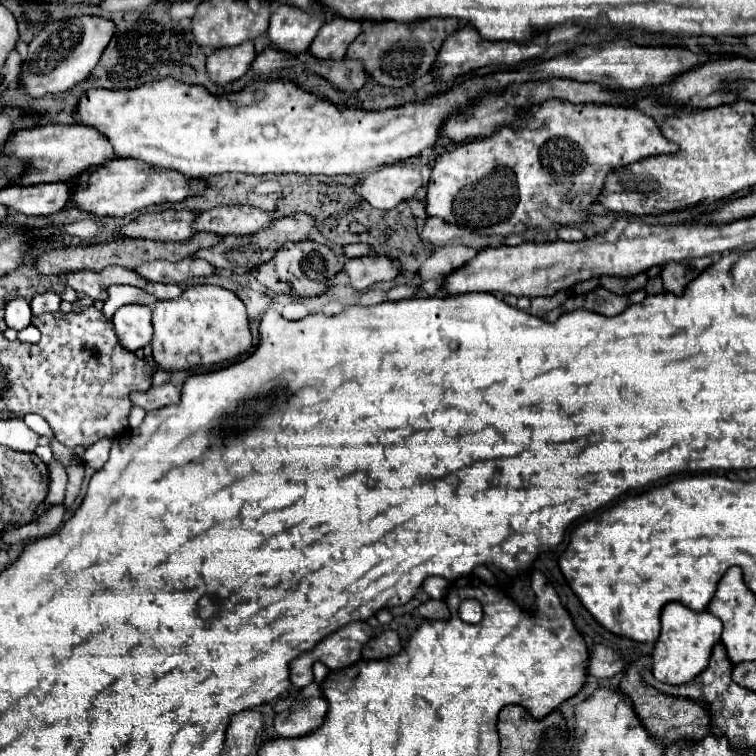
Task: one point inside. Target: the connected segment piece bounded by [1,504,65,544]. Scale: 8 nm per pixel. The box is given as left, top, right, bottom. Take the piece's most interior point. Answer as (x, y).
(52, 517)

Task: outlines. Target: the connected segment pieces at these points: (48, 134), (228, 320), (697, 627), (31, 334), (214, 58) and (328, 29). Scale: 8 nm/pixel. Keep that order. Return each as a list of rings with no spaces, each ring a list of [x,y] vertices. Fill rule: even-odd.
[[[45,124],[31,130],[19,130],[9,138],[3,152],[7,156],[29,160],[29,170],[19,182],[23,186],[39,184],[39,182],[67,182],[87,172],[87,168],[91,170],[93,166],[117,158],[107,136],[85,124]]]
[[[189,286],[175,300],[157,300],[153,308],[153,358],[163,370],[215,366],[237,358],[251,348],[245,304],[219,286]]]
[[[671,602],[661,612],[661,634],[653,646],[651,672],[665,684],[687,684],[699,676],[711,658],[713,646],[721,638],[721,620],[709,612],[693,612],[679,602]]]
[[[33,324],[27,326],[25,330],[21,330],[21,332],[17,334],[17,340],[19,340],[19,342],[25,342],[25,344],[37,344],[39,338],[41,338],[41,332],[39,332]]]
[[[243,42],[235,48],[219,48],[217,52],[211,52],[207,58],[207,70],[213,82],[227,84],[237,78],[241,78],[255,58],[253,42]]]
[[[333,14],[329,22],[319,30],[309,52],[319,58],[341,60],[347,52],[347,46],[359,36],[361,24],[363,20],[351,20],[351,18]]]

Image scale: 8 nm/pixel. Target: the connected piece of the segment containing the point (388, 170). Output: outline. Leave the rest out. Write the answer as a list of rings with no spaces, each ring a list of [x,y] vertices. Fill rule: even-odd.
[[[407,164],[383,166],[377,172],[359,180],[353,192],[367,200],[373,208],[391,210],[399,202],[409,200],[421,188],[421,174]]]

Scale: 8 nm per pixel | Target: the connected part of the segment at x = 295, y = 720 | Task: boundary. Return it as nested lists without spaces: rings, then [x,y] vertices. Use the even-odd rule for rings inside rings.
[[[307,698],[303,706],[285,710],[275,716],[275,730],[279,736],[305,736],[319,728],[327,714],[327,700]]]

